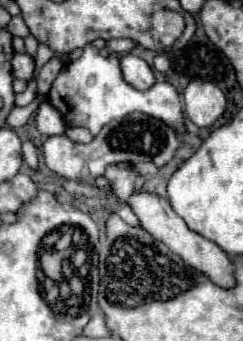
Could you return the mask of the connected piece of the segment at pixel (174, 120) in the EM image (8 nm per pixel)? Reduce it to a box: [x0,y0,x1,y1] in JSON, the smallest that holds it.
[48,44,186,138]

